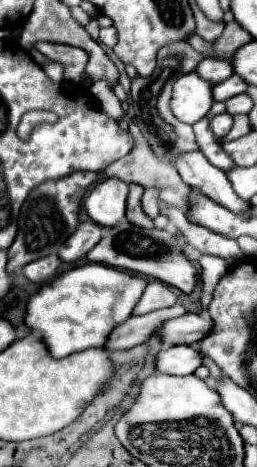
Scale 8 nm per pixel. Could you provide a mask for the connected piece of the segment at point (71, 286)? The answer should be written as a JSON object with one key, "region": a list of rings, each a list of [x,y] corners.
{"region":[[[85,263],[41,285],[27,303],[25,323],[33,331],[41,333],[49,353],[57,359],[91,347],[103,347],[111,331],[131,317],[147,283],[149,281],[139,275],[129,275],[127,271],[113,269],[109,265]]]}

